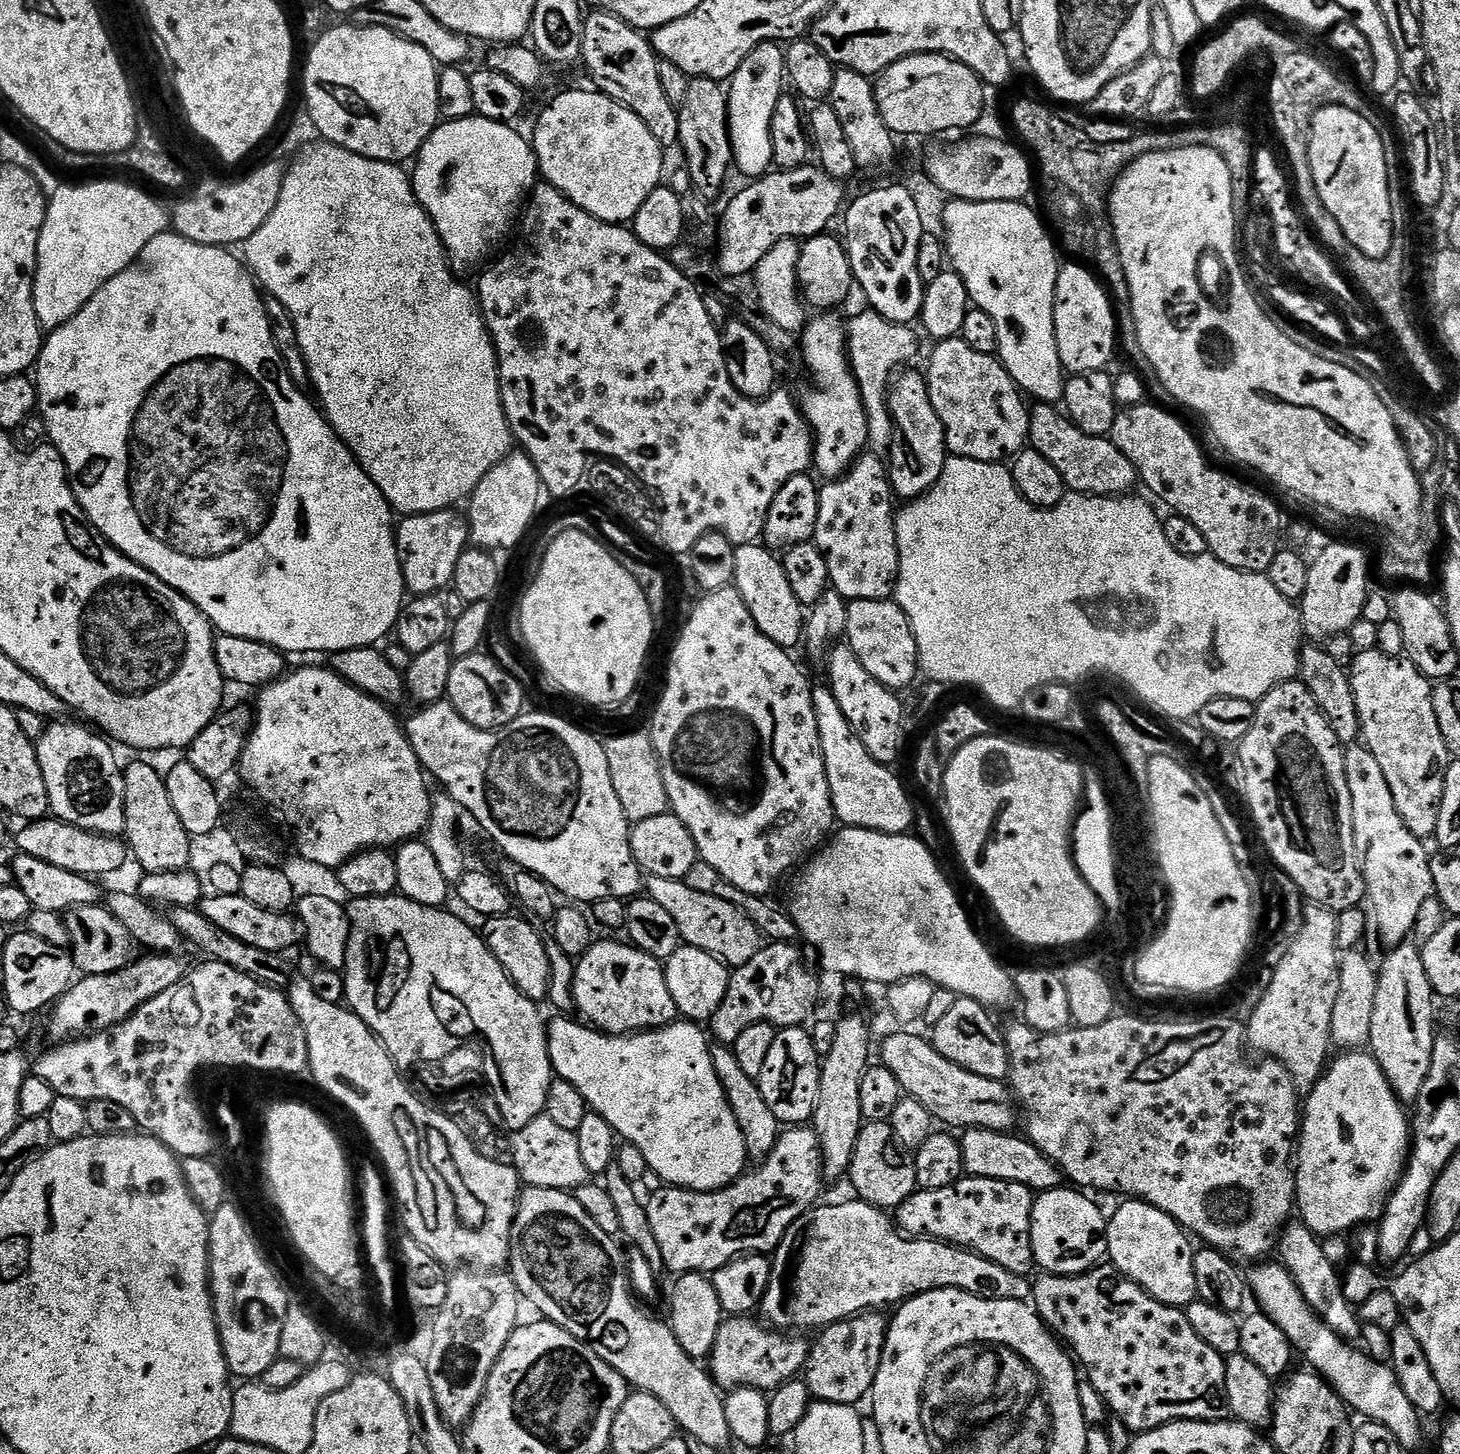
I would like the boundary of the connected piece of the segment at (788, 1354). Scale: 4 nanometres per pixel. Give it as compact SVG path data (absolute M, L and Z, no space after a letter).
M728 1318L720 1325L718 1338L712 1347L710 1375L724 1390L756 1388L768 1394L801 1375L804 1364L808 1361L809 1351L809 1345L807 1343L804 1345L800 1340L768 1340L765 1344L760 1344L760 1328L752 1318Z

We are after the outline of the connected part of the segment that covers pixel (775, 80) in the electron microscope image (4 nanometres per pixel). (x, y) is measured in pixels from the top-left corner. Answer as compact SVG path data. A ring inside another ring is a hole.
M773 42L758 46L746 58L746 62L742 62L742 66L738 66L738 70L732 75L730 83L727 85L728 94L728 133L730 134L730 142L732 143L732 158L735 167L740 167L740 172L747 178L759 178L773 167L774 146L770 138L770 122L774 122L774 106L778 106L783 85L786 80L786 69L784 67L785 49L779 43Z

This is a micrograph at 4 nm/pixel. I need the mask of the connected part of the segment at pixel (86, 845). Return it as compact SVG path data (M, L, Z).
M55 818L34 820L23 825L20 833L15 833L14 844L19 851L30 858L38 858L50 866L62 866L79 876L101 878L116 872L127 860L130 860L130 849L123 839L114 836L103 836L97 832L87 832L73 824L67 824Z

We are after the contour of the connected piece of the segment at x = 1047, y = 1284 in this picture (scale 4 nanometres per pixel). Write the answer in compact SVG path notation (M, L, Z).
M1097 1266L1080 1276L1037 1275L1032 1300L1044 1323L1071 1349L1082 1368L1084 1363L1088 1371L1086 1380L1104 1399L1107 1411L1113 1417L1116 1415L1132 1434L1149 1432L1176 1420L1229 1419L1225 1357L1198 1338L1185 1309L1158 1302L1142 1286L1111 1266Z

